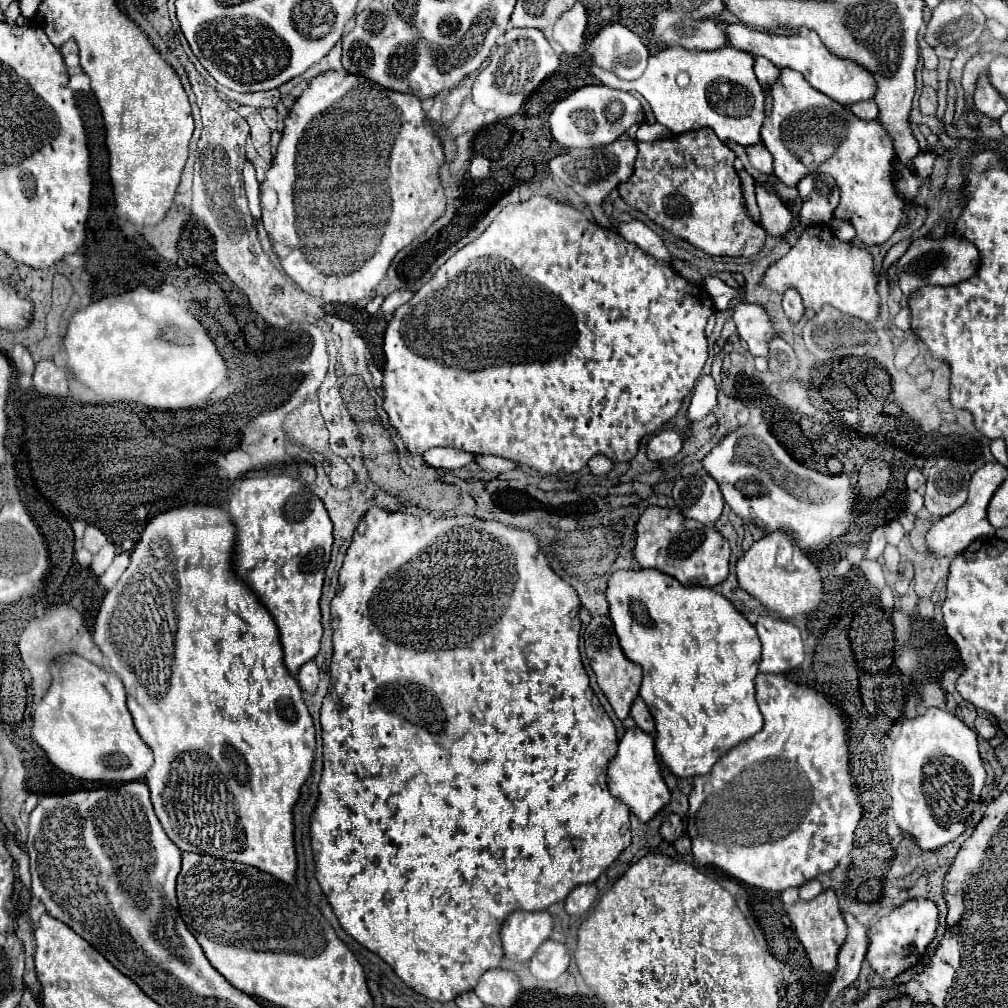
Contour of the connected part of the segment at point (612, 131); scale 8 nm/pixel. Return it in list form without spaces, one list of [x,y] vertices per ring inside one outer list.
[[[587,85],[567,99],[557,103],[549,117],[551,133],[563,147],[599,147],[609,145],[621,137],[631,125],[645,123],[641,103],[627,91],[611,89],[607,85]]]

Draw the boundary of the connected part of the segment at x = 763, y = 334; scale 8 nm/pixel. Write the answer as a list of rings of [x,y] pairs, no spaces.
[[[741,303],[733,313],[739,337],[749,343],[749,351],[753,355],[761,355],[769,359],[769,341],[777,337],[773,329],[773,319],[759,303]]]

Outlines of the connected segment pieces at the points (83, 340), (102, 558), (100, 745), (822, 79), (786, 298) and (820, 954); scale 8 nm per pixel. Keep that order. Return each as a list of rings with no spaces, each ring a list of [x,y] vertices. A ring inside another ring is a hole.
[[[137,287],[129,293],[123,293],[123,295],[111,295],[111,297],[105,297],[101,301],[95,301],[93,305],[77,311],[73,315],[73,319],[69,321],[69,329],[67,329],[67,335],[65,335],[65,341],[63,341],[63,347],[67,349],[67,367],[71,369],[71,373],[77,377],[77,381],[81,381],[83,385],[91,387],[103,401],[135,401],[135,403],[141,403],[141,405],[149,405],[149,407],[157,407],[157,409],[181,409],[185,403],[187,403],[187,397],[189,399],[195,399],[197,403],[197,397],[205,397],[211,393],[211,387],[219,387],[225,379],[227,379],[227,365],[225,365],[225,359],[221,357],[221,353],[217,351],[215,347],[215,341],[209,337],[207,329],[199,323],[197,317],[193,317],[177,299],[173,297],[165,297],[161,295],[159,291],[151,291],[147,287]]]
[[[108,542],[98,553],[94,556],[94,562],[91,569],[95,575],[101,576],[111,565],[115,551],[118,551],[114,543]]]
[[[63,655],[51,665],[53,685],[33,711],[33,739],[61,771],[87,781],[139,781],[153,765],[153,751],[139,737],[125,703],[121,679],[83,657]]]
[[[727,25],[725,31],[727,31],[731,47],[747,51],[751,55],[763,55],[769,61],[773,61],[777,67],[789,67],[789,69],[799,71],[809,81],[811,87],[815,87],[817,91],[825,93],[827,97],[839,101],[841,105],[851,105],[851,103],[857,103],[863,99],[871,99],[877,91],[877,83],[865,67],[861,67],[855,61],[833,55],[821,43],[821,39],[815,31],[809,31],[807,35],[771,35],[767,31],[749,29],[745,25]]]
[[[787,289],[783,293],[783,309],[785,309],[787,317],[791,319],[791,323],[797,323],[801,319],[801,315],[805,313],[801,297],[799,297],[799,293],[795,289]]]
[[[829,889],[829,891],[823,891],[821,895],[817,895],[813,901],[807,901],[807,903],[797,901],[793,905],[793,909],[788,911],[788,916],[796,935],[799,935],[799,941],[805,947],[811,967],[815,971],[833,973],[837,969],[837,953],[847,939],[847,925],[841,915],[841,909],[837,907],[837,895]]]

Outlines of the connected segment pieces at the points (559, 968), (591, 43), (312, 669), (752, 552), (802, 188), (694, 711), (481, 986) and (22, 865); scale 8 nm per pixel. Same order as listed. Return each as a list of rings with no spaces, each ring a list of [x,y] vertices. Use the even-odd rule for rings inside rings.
[[[549,939],[537,949],[535,957],[529,961],[529,967],[537,979],[555,981],[561,973],[567,971],[569,961],[571,961],[571,955],[567,945]]]
[[[619,23],[607,25],[585,43],[585,49],[605,71],[621,79],[637,79],[647,67],[649,51],[641,39],[627,39],[629,33],[633,31]]]
[[[307,661],[297,675],[297,681],[301,685],[301,689],[305,693],[315,693],[317,691],[317,683],[319,683],[319,667],[315,665],[315,661]]]
[[[773,531],[773,533],[767,533],[763,539],[755,541],[751,545],[751,549],[739,559],[737,575],[739,575],[739,583],[743,583],[741,585],[743,589],[751,591],[751,595],[761,599],[761,603],[769,611],[777,611],[785,619],[789,619],[797,613],[807,615],[809,611],[819,607],[821,591],[823,591],[819,567],[811,561],[811,557],[807,553],[803,553],[795,545],[795,539],[789,533]],[[765,601],[769,601],[769,603],[765,603]]]
[[[809,173],[797,185],[803,199],[801,223],[803,225],[821,225],[833,217],[835,207],[839,205],[839,187],[831,175]]]
[[[657,569],[615,571],[607,581],[605,599],[625,657],[643,667],[639,695],[655,719],[655,749],[673,775],[693,777],[709,773],[721,755],[761,731],[763,717],[753,689],[761,661],[761,641],[755,627],[729,599],[709,587],[681,585],[675,577]]]
[[[493,969],[481,977],[473,991],[487,1007],[509,1007],[519,997],[521,983],[511,971]]]
[[[7,835],[7,849],[9,849],[9,853],[13,855],[13,859],[15,859],[15,863],[17,863],[17,871],[20,880],[23,882],[23,885],[31,891],[31,875],[29,871],[30,862],[27,851],[23,851],[23,849],[13,841],[11,835]]]

